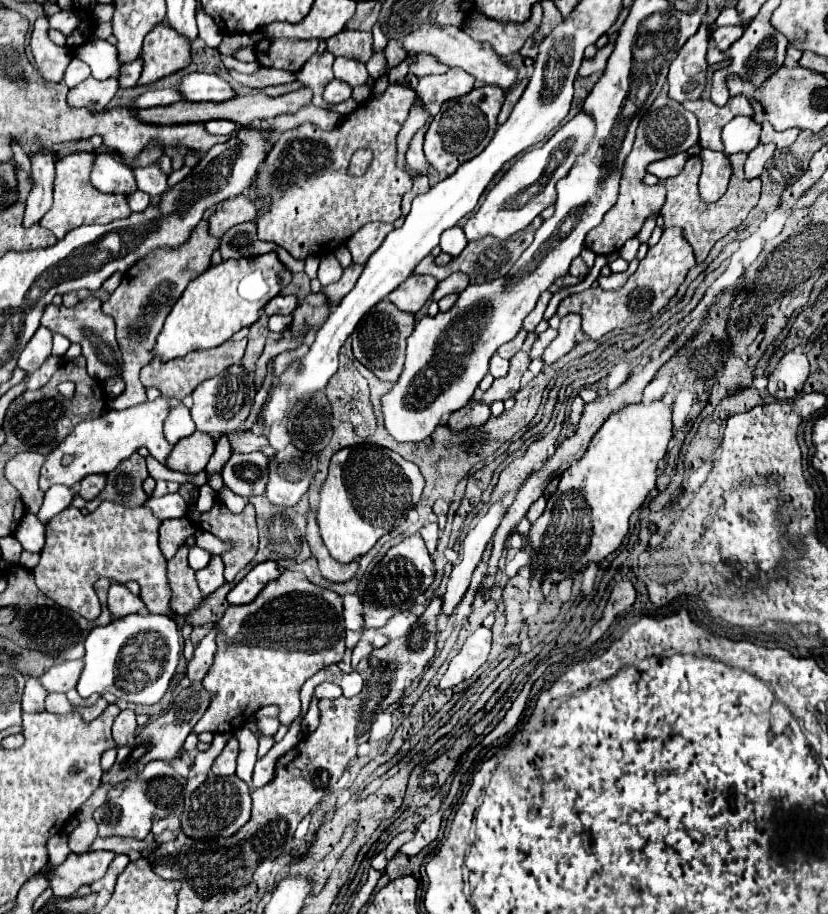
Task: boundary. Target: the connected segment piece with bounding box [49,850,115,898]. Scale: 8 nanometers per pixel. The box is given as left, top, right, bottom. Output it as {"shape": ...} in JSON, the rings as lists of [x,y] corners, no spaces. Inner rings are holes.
{"shape":[[[85,852],[85,854],[69,854],[67,860],[49,872],[49,888],[53,888],[55,898],[69,898],[83,884],[91,884],[99,880],[111,860],[113,852]]]}

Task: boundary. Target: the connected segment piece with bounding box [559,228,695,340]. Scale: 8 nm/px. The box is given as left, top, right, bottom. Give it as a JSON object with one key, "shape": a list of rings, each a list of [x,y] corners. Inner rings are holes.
{"shape":[[[665,228],[661,240],[649,248],[647,256],[639,262],[639,268],[635,274],[627,280],[623,288],[617,292],[613,290],[601,290],[601,288],[587,288],[579,294],[569,294],[559,304],[559,314],[565,316],[569,312],[577,312],[583,316],[583,332],[599,340],[603,334],[615,330],[615,328],[627,328],[639,322],[651,320],[677,292],[681,282],[685,280],[685,274],[689,268],[695,266],[695,256],[689,244],[683,238],[681,228]]]}

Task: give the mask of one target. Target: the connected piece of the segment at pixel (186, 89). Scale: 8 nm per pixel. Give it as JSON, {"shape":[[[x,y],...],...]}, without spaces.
{"shape":[[[203,72],[185,74],[175,88],[189,102],[205,102],[205,100],[223,102],[235,96],[233,88],[223,78],[219,78],[217,74],[203,74]]]}

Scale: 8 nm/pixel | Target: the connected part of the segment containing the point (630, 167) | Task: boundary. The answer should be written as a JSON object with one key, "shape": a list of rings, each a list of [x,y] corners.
{"shape":[[[659,96],[651,104],[651,108],[645,112],[641,122],[639,122],[633,150],[627,156],[625,166],[623,166],[619,200],[605,214],[603,222],[589,232],[589,236],[585,238],[585,248],[589,248],[595,254],[613,254],[625,244],[625,240],[633,238],[641,230],[641,226],[643,226],[647,216],[659,214],[659,210],[661,210],[661,206],[665,202],[665,188],[663,188],[663,184],[647,186],[643,182],[643,178],[647,174],[647,166],[651,162],[663,160],[667,156],[673,156],[673,154],[679,154],[679,152],[687,152],[687,148],[691,148],[697,142],[699,142],[697,118],[691,112],[687,112],[679,102],[675,102],[675,100],[667,98],[667,96]]]}

